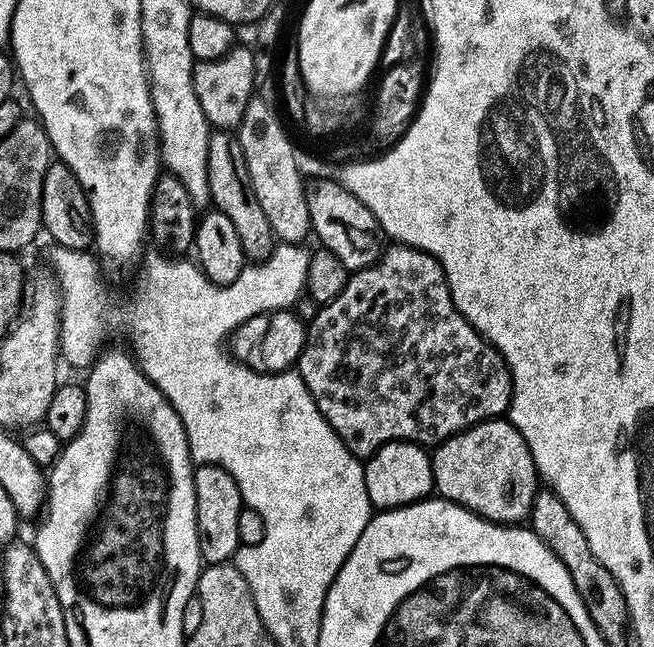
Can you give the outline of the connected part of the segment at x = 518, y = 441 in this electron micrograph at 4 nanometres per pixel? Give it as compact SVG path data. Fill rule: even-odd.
M507 418L483 420L473 428L462 430L441 444L435 445L430 452L432 458L432 486L437 497L449 500L451 504L460 504L469 512L494 524L520 526L531 517L534 498L538 491L538 473L532 452L526 446L526 438Z

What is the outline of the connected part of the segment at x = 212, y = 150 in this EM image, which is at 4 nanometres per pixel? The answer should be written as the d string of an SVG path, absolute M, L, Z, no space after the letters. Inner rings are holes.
M213 131L208 147L208 177L212 195L211 203L215 211L226 214L226 218L230 218L230 223L234 225L234 231L242 242L245 257L249 261L259 262L269 256L278 241L266 218L266 213L262 211L262 206L258 203L258 198L254 198L242 146L231 131Z

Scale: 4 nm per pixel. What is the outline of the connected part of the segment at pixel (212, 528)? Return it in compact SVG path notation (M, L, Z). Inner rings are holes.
M201 464L194 471L194 498L201 561L205 565L229 563L241 546L238 538L238 514L246 507L238 490L238 482L225 468Z

